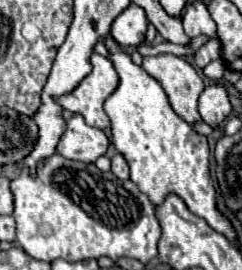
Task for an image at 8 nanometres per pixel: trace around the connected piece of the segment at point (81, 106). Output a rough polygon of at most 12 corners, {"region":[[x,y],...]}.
{"region":[[92,53],[92,73],[56,101],[102,131],[104,101],[118,85],[108,57]]}

